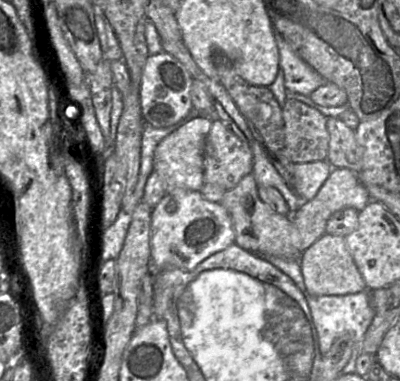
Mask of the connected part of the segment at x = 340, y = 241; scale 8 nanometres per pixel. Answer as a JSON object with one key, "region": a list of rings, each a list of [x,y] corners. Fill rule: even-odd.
{"region":[[[324,233],[302,252],[299,263],[308,294],[344,295],[367,289],[347,248],[345,236]]]}

